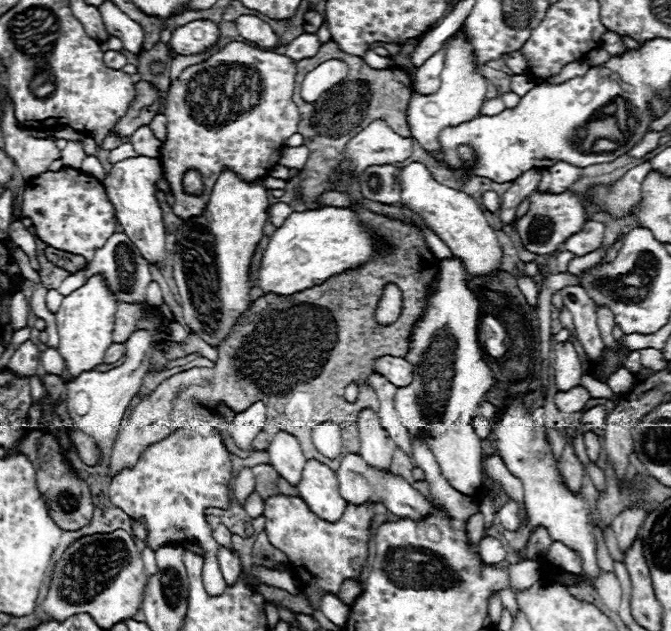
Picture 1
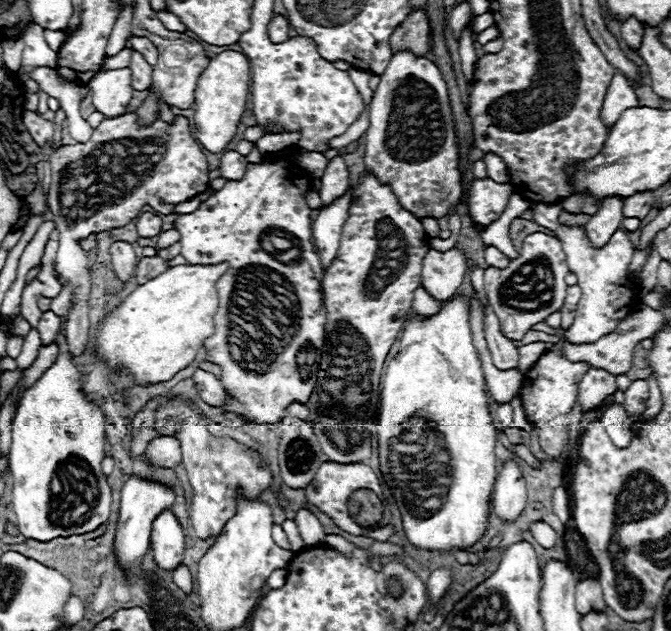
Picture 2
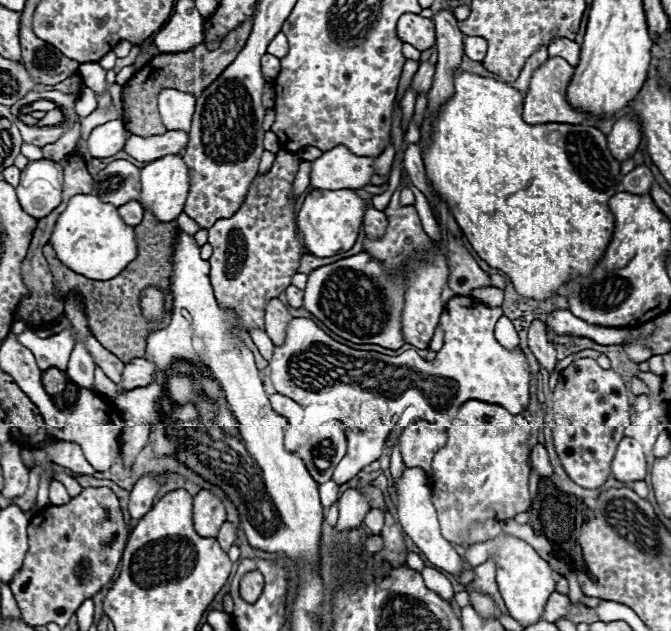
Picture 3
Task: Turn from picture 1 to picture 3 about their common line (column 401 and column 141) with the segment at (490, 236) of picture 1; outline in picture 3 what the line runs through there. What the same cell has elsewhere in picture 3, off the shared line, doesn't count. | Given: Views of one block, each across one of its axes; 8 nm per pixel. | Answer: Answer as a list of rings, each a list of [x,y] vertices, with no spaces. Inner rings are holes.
[[[168,154],[158,160],[148,162],[142,172],[140,172],[140,182],[142,182],[142,200],[140,204],[144,208],[150,208],[160,222],[172,222],[176,220],[186,204],[186,196],[190,190],[190,170],[184,164],[180,154]]]

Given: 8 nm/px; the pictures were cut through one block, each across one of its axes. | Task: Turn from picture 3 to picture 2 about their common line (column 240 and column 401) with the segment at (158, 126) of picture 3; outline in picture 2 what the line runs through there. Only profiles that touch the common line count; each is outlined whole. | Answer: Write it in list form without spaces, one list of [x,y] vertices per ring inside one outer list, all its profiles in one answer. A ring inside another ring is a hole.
[[[412,10],[406,20],[394,30],[390,38],[392,50],[410,50],[414,54],[426,56],[430,52],[432,34],[430,34],[430,20],[426,10]]]

